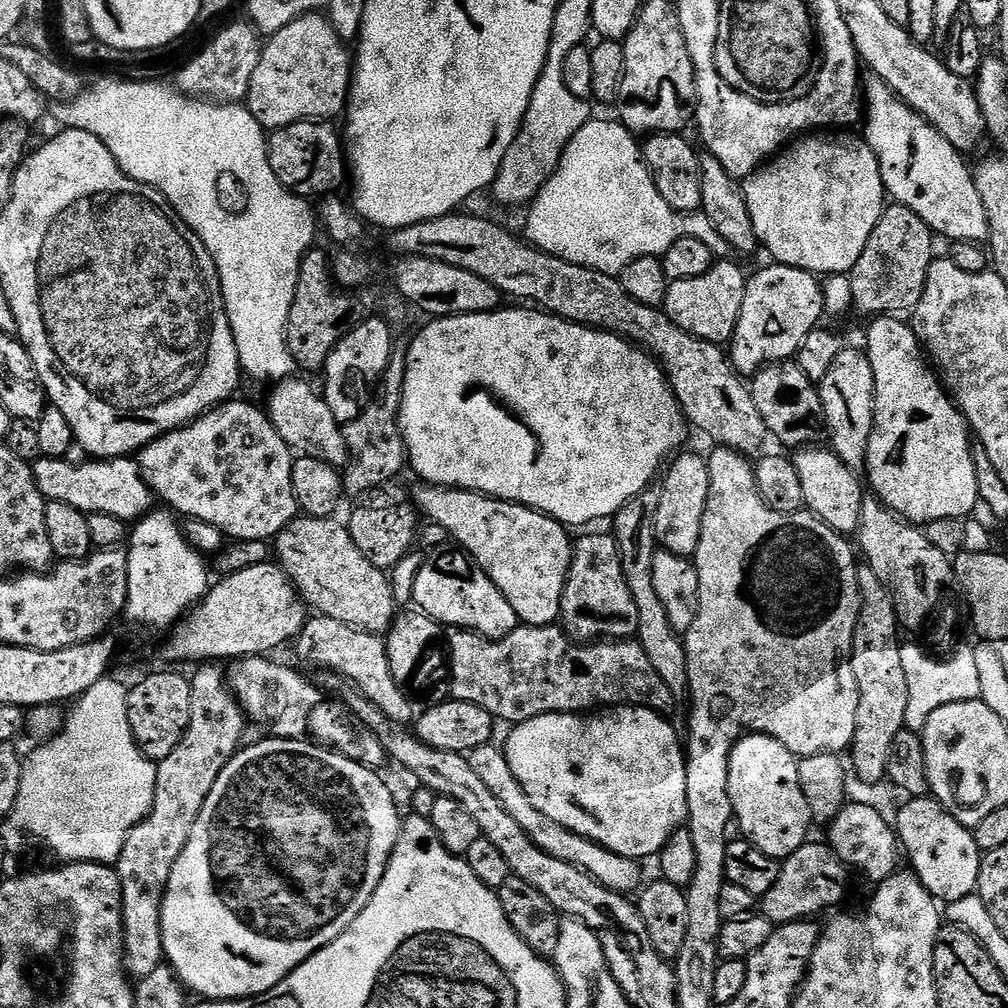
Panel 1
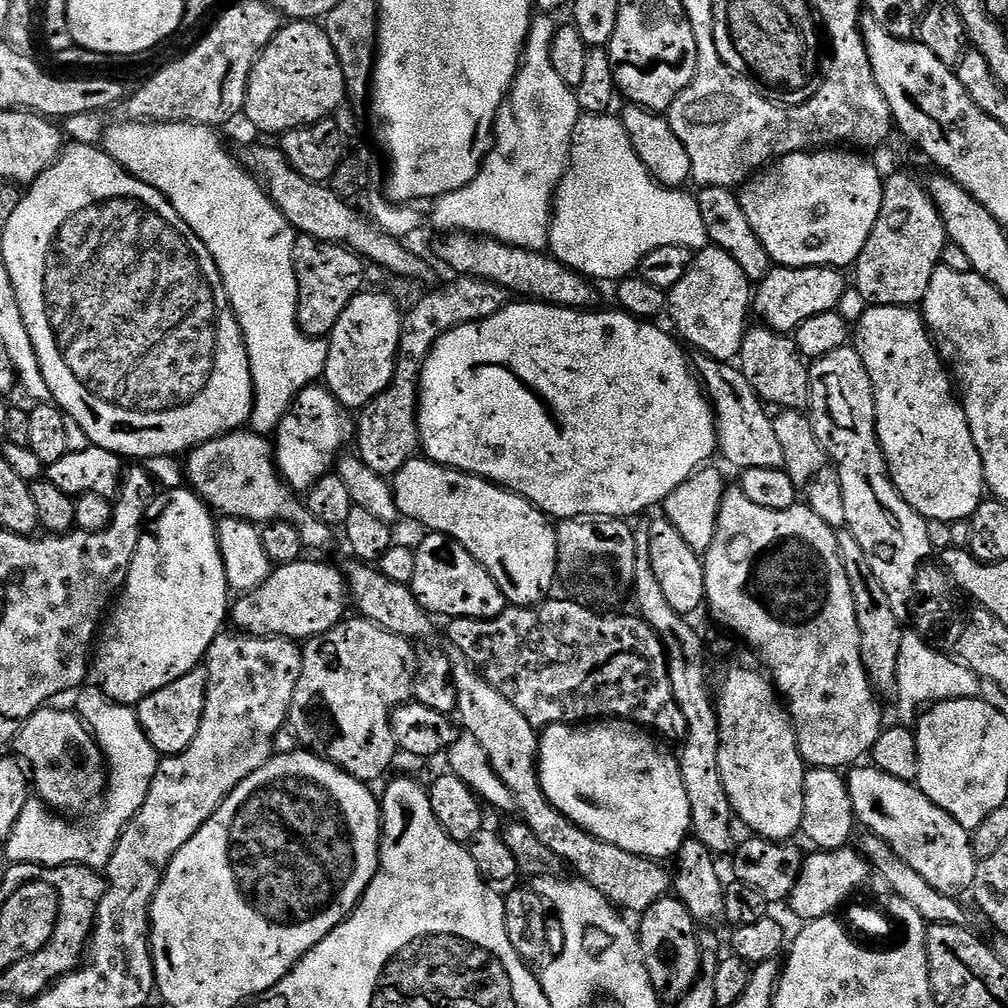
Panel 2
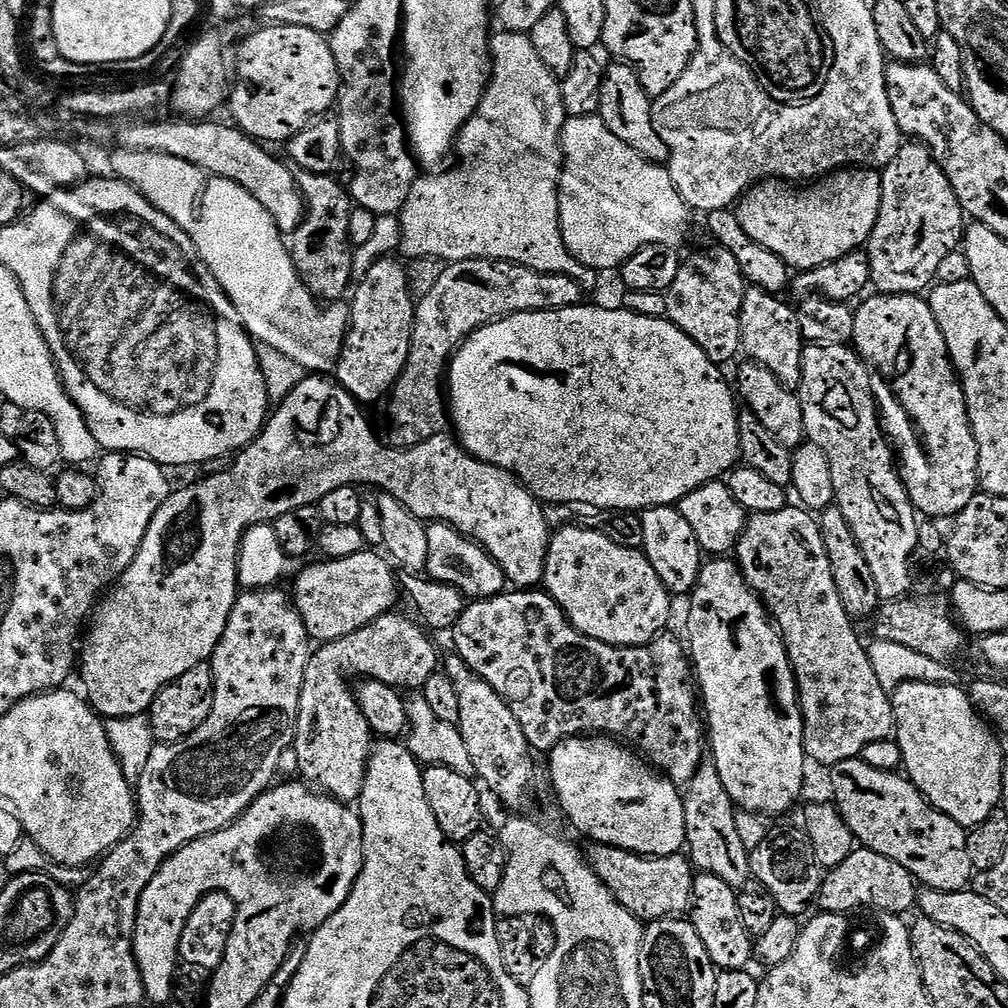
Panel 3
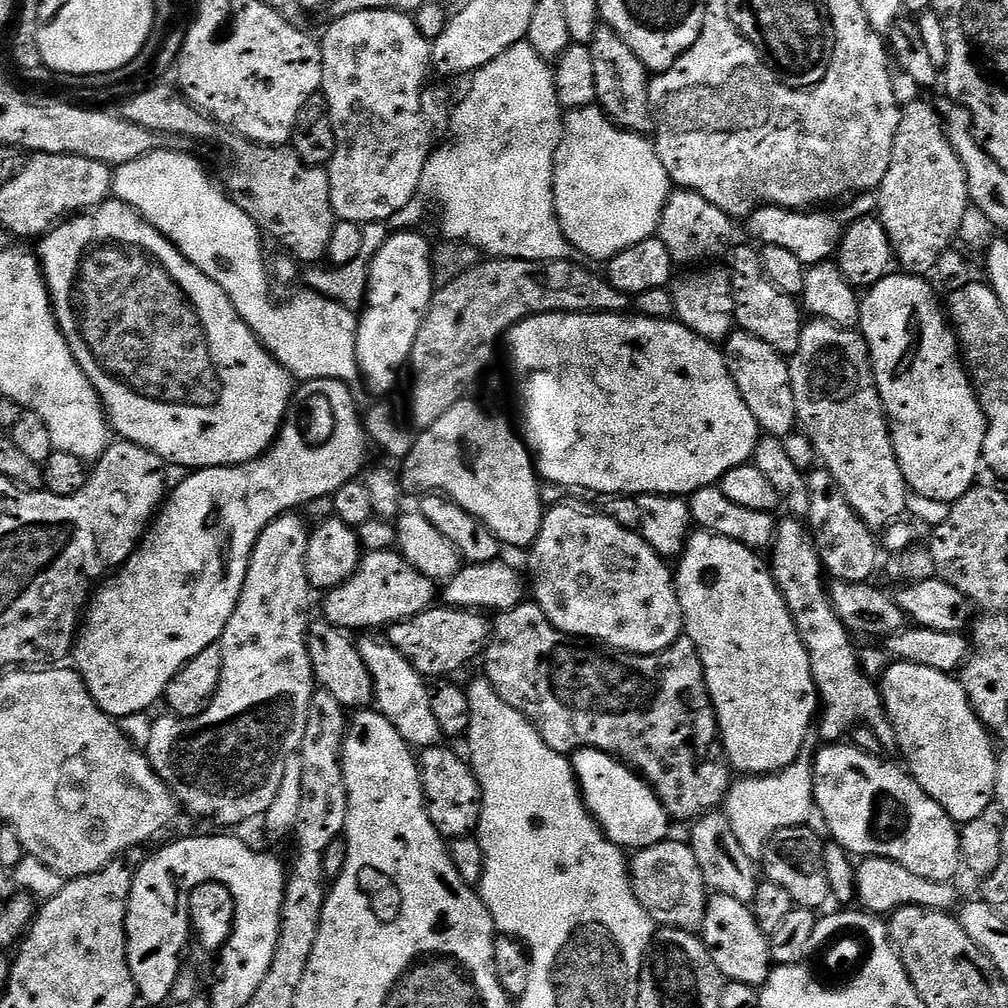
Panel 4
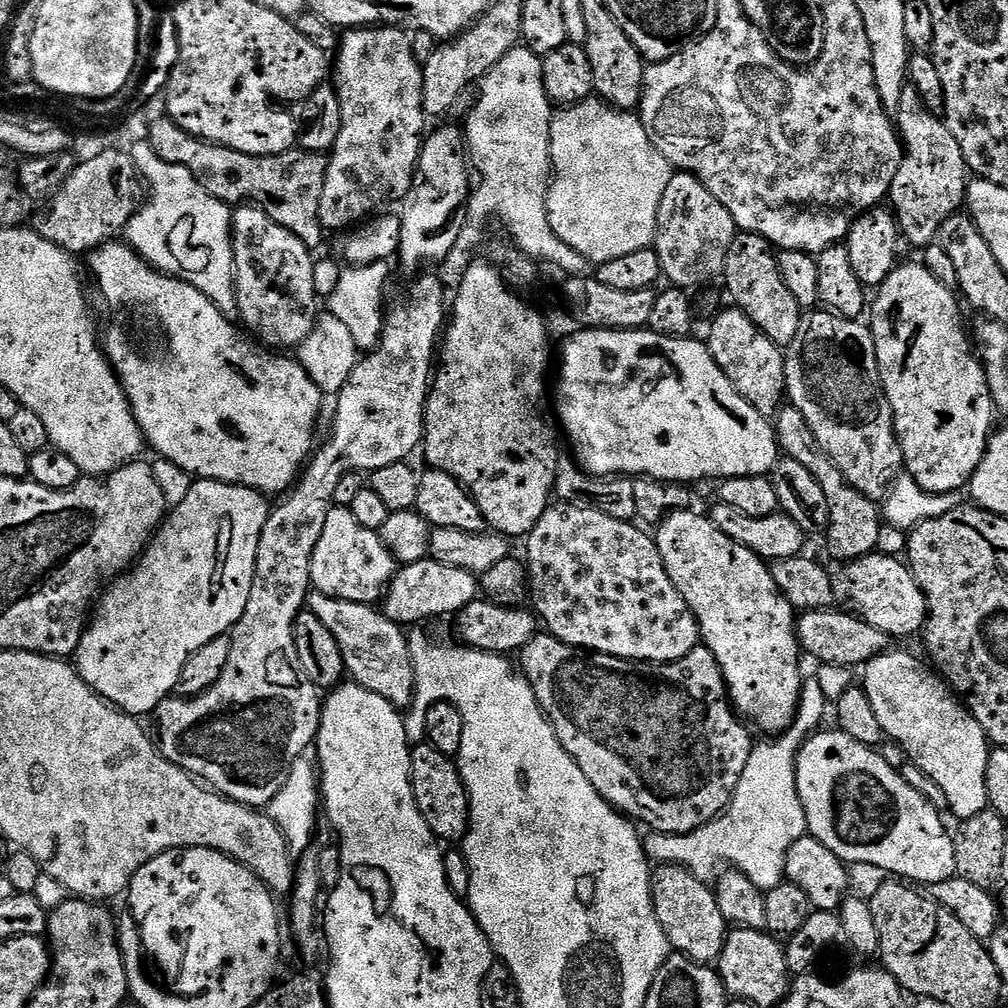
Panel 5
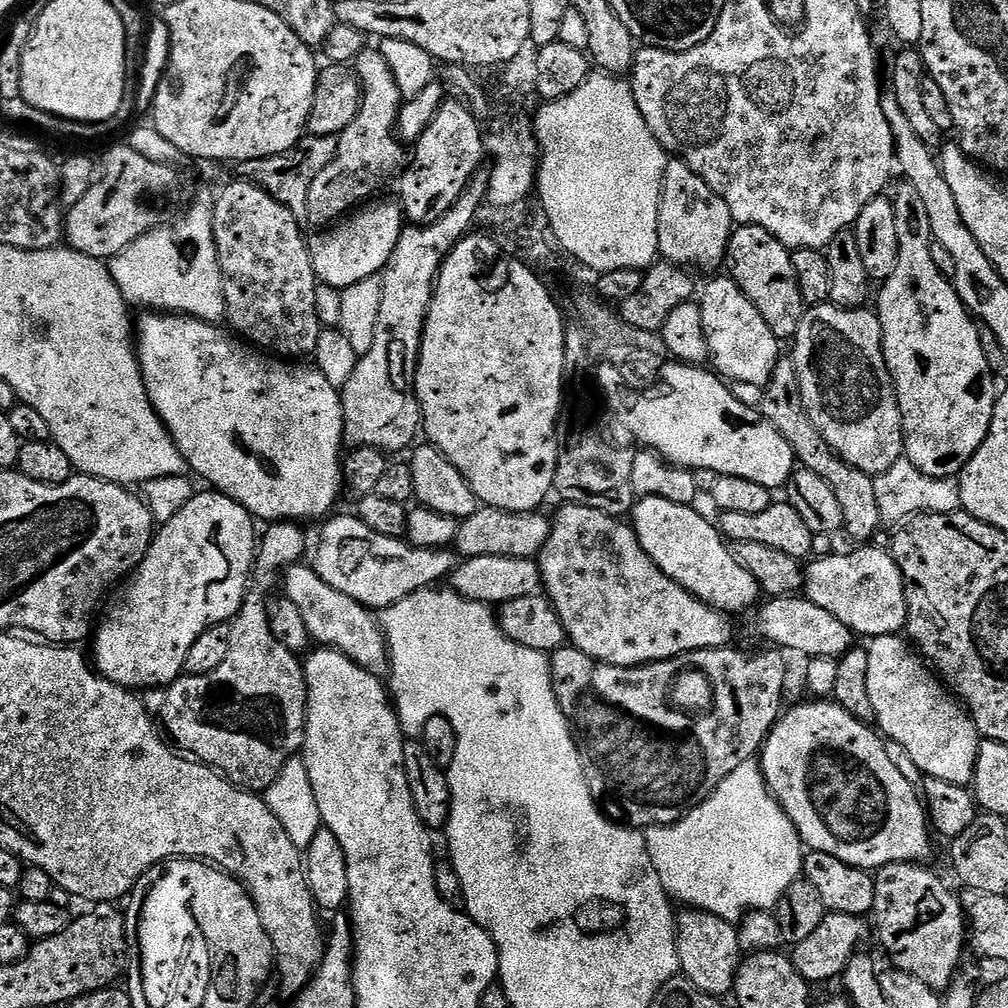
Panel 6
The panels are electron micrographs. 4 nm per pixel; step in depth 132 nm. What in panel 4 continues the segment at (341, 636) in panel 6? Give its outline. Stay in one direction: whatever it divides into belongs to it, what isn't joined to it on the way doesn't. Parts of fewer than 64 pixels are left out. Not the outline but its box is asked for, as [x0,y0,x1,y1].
[358,634,442,750]

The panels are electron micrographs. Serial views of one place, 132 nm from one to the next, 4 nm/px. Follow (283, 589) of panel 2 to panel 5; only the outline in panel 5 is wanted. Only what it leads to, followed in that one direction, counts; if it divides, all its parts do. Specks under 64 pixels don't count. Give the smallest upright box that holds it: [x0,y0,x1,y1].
[382,559,478,626]

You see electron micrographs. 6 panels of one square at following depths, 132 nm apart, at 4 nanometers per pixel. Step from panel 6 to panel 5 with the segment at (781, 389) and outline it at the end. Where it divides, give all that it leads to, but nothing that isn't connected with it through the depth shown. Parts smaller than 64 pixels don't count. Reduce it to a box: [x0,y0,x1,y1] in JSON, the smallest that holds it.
[774,406,882,562]

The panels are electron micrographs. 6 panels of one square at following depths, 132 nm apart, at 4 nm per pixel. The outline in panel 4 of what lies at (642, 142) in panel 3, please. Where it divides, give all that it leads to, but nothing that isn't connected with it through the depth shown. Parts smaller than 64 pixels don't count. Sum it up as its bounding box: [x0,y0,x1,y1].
[590,26,653,134]

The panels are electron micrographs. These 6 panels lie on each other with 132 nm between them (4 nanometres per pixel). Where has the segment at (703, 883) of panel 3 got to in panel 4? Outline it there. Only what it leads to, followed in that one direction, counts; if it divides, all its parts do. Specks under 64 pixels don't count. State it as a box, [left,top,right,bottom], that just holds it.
[702,892,774,989]

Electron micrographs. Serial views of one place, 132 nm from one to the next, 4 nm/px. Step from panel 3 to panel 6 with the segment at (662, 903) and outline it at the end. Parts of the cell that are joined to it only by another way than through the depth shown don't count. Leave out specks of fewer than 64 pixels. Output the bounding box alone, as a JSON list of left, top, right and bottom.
[676,908,742,998]

